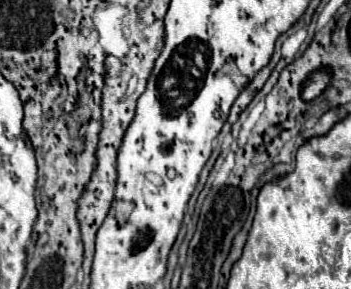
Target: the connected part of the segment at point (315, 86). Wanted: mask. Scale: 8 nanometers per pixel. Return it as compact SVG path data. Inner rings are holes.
M320 67L320 69L314 69L312 73L306 75L306 79L302 81L302 91L300 91L300 97L302 101L314 101L318 99L326 87L332 83L332 69L330 67Z

